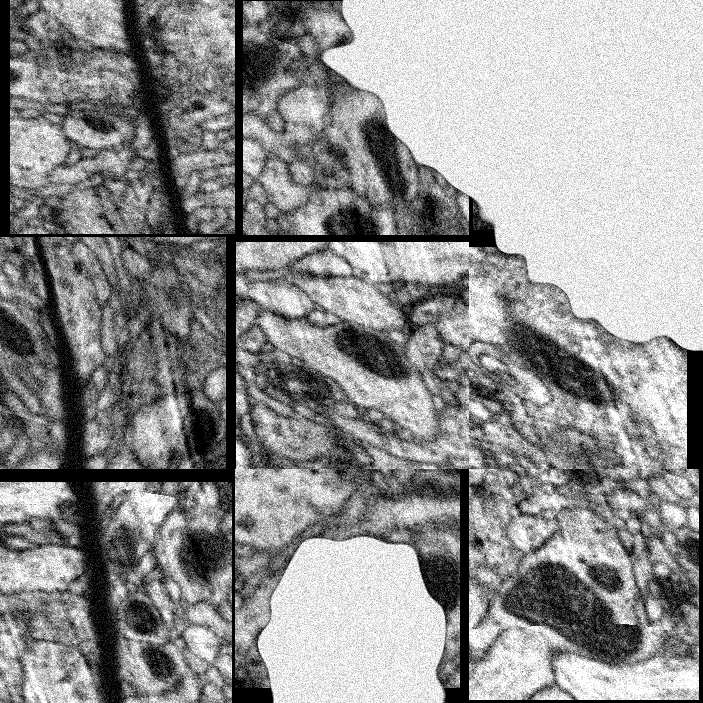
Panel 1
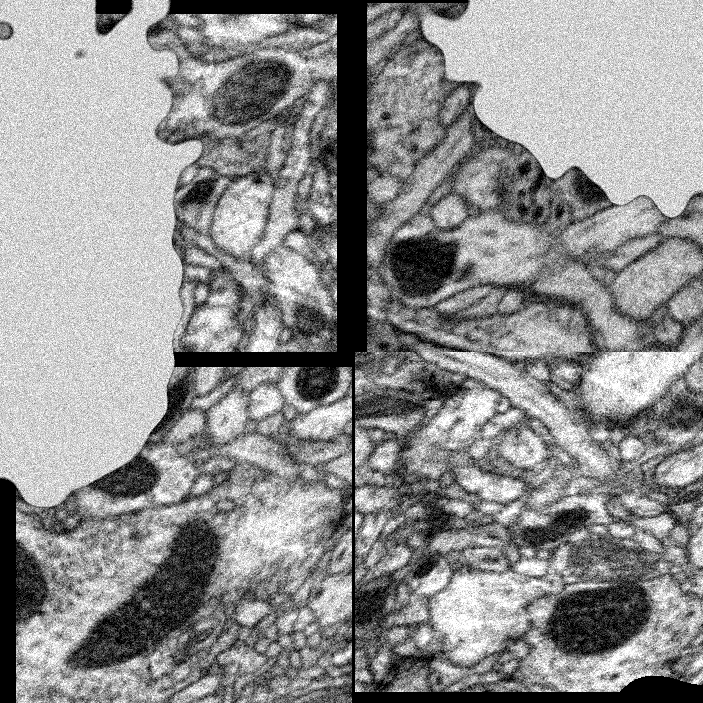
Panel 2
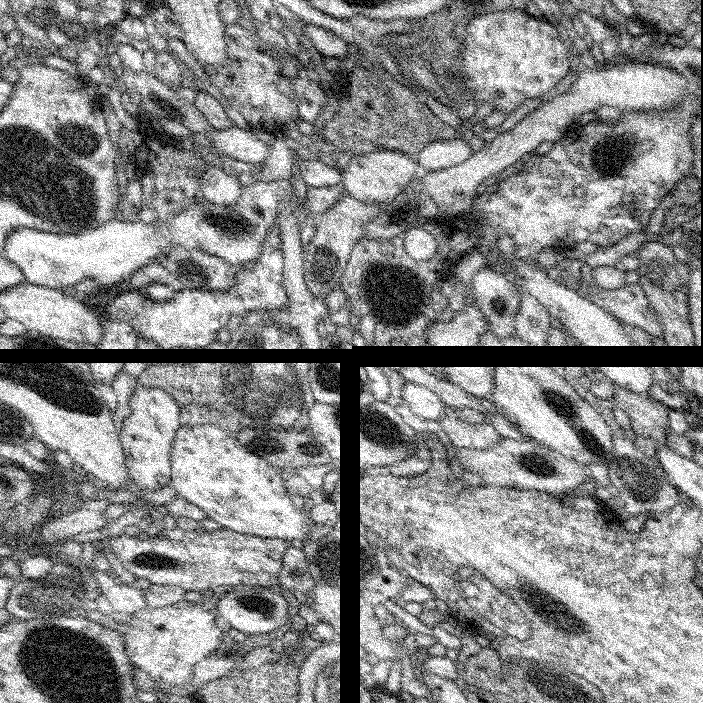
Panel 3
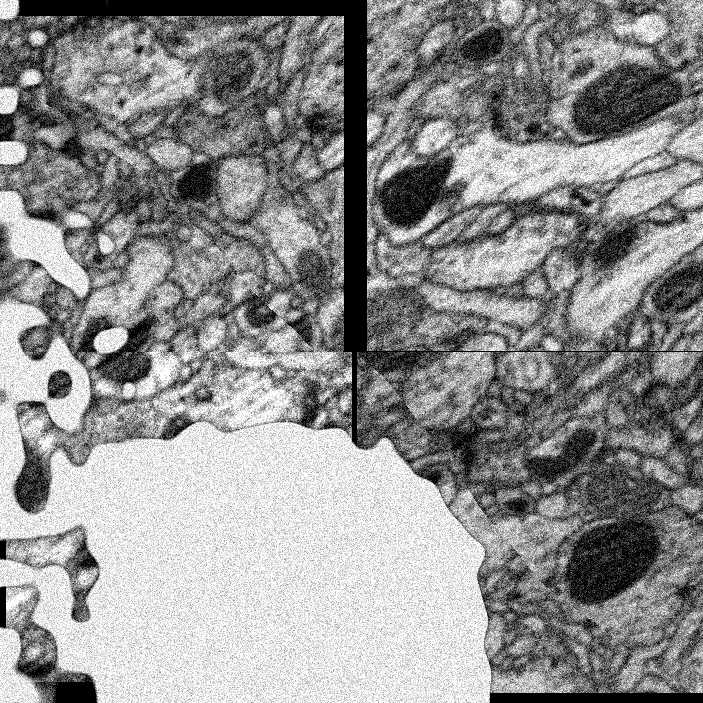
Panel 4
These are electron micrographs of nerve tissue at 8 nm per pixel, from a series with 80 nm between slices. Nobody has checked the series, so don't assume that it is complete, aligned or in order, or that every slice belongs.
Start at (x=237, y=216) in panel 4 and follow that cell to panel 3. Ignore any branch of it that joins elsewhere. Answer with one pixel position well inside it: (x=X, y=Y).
(x=375, y=179)

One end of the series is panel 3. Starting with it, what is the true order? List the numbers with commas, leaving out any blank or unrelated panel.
3, 1, 4, 2

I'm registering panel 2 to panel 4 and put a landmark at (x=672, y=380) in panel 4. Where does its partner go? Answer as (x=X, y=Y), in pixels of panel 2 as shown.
(x=677, y=487)

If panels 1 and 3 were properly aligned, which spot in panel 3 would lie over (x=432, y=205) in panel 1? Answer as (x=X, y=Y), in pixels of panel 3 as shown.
(x=630, y=456)

